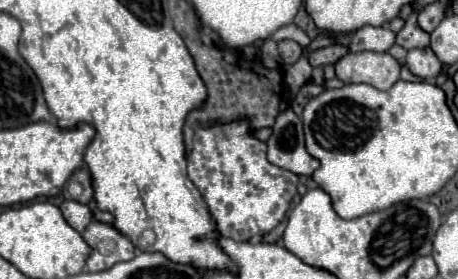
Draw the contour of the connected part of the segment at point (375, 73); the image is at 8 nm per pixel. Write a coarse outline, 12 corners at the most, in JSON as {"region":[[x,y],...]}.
{"region":[[383,52],[345,54],[337,78],[389,90],[399,62]]}

